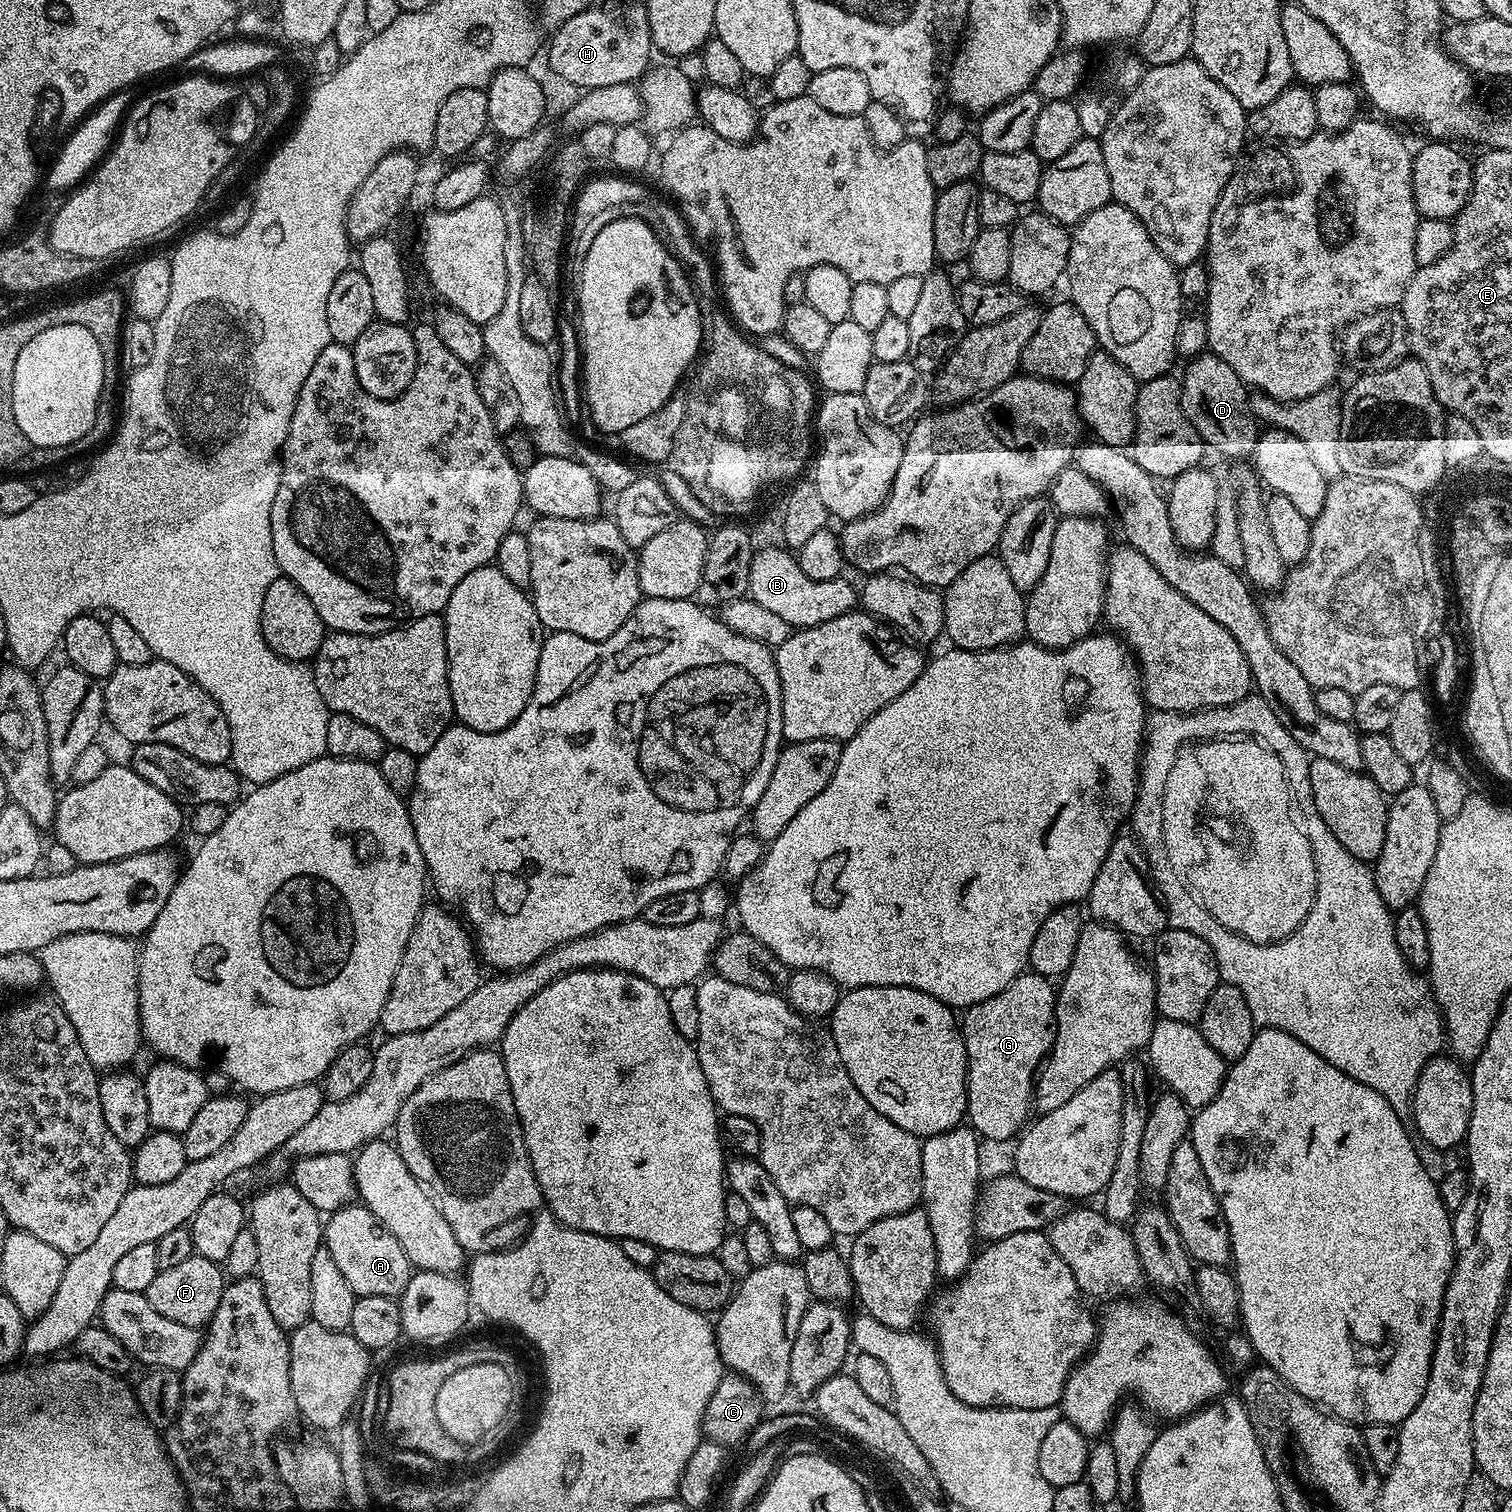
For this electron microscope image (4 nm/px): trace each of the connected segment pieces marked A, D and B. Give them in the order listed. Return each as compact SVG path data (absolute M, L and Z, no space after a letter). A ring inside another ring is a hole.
M360 1202L345 1204L327 1217L322 1228L322 1244L357 1296L382 1294L398 1298L406 1290L414 1271L398 1238L394 1238L394 1234L384 1228L378 1217Z
M1201 354L1191 357L1187 361L1182 375L1182 406L1186 418L1198 430L1205 445L1224 456L1236 456L1232 458L1248 458L1255 453L1256 416L1252 413L1252 404L1248 401L1249 389L1240 381L1238 374L1222 362L1222 358L1211 354Z
M783 547L760 548L752 557L748 596L758 606L778 614L794 630L818 626L853 611L858 604L858 588L845 578L811 580L802 574L799 559ZM792 555L792 556L791 556Z

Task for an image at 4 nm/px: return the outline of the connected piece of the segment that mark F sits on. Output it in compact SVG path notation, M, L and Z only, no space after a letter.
M193 1254L176 1266L161 1268L154 1282L150 1282L146 1295L150 1304L166 1318L200 1330L211 1320L214 1310L218 1310L225 1287L225 1269L215 1260Z

